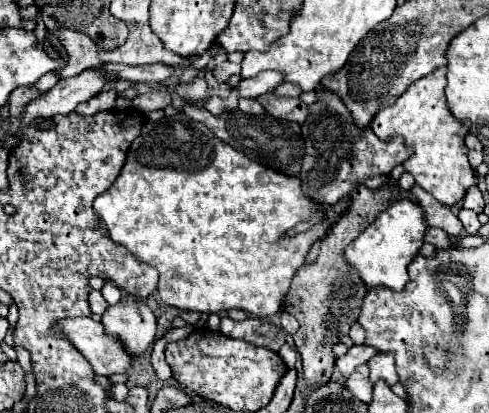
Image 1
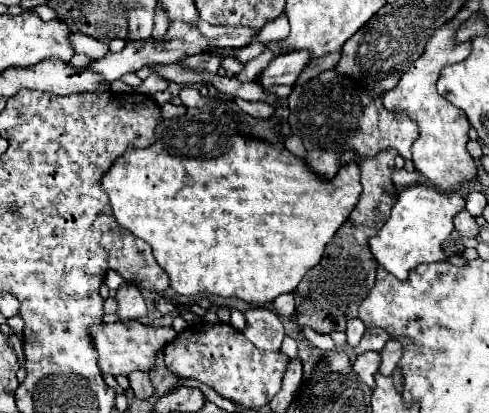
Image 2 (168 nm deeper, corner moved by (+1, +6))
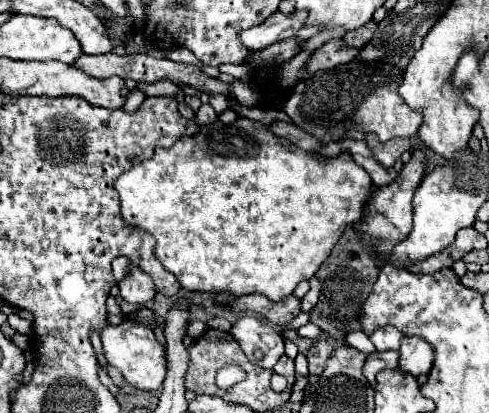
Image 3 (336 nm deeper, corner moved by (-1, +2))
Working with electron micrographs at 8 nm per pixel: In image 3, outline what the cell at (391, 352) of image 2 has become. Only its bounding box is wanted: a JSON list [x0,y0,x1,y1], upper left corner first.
[400,337,434,375]

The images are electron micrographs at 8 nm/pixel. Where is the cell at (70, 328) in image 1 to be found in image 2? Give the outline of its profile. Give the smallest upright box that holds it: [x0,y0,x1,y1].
[90,321,176,375]

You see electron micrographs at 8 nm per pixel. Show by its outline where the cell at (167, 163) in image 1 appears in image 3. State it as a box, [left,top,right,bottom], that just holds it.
[114,117,374,301]

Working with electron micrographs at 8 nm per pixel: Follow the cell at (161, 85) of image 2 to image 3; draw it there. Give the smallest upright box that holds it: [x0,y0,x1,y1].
[136,79,180,97]

